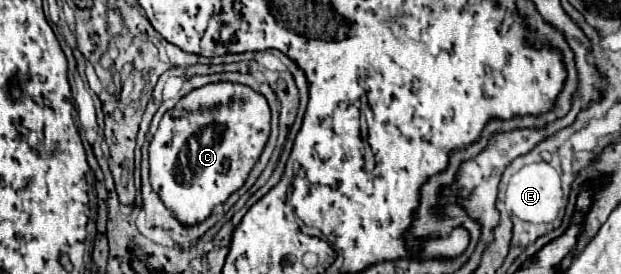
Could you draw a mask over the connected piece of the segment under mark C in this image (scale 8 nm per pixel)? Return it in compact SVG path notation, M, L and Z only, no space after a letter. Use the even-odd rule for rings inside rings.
M213 82L195 88L165 112L153 134L149 146L151 186L181 222L197 224L245 184L265 148L269 130L269 104L251 86Z

